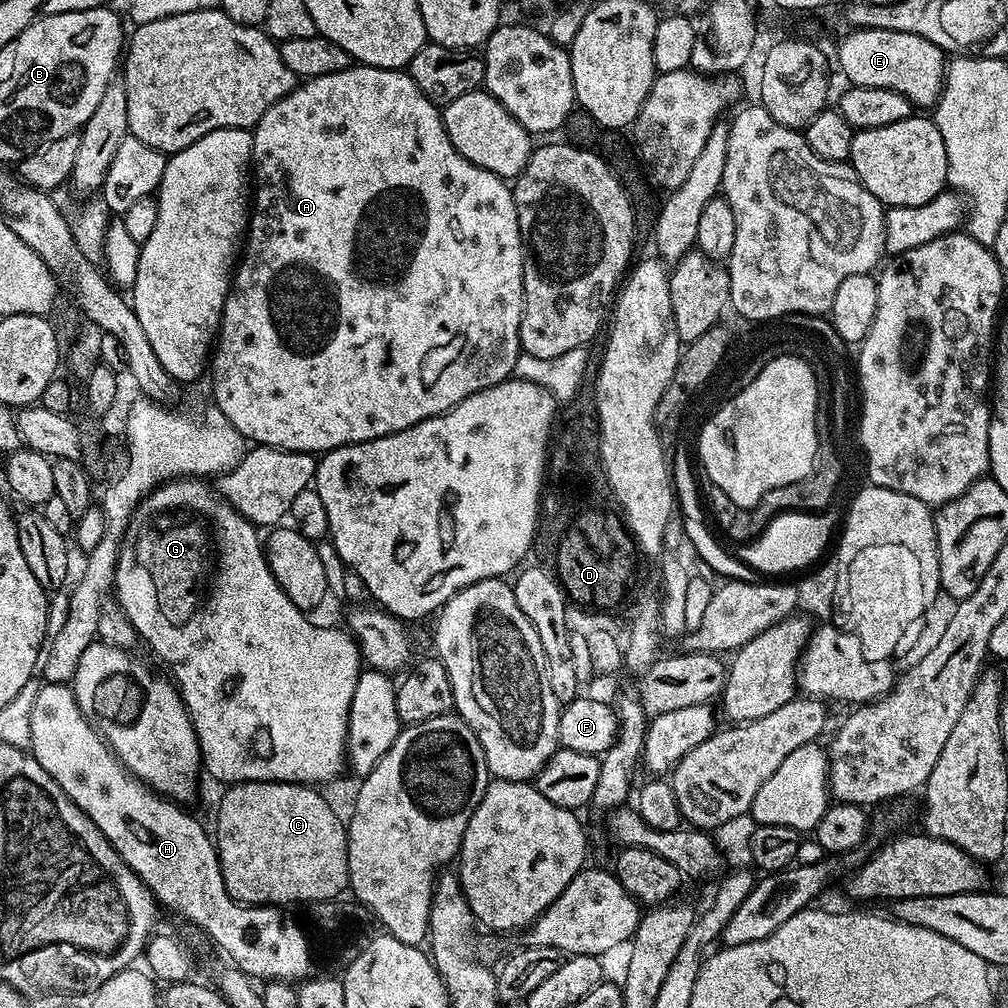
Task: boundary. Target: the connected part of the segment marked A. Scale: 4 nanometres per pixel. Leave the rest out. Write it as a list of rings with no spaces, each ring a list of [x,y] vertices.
[[[357,63],[346,70],[338,70],[334,74],[322,74],[313,80],[297,83],[290,94],[286,94],[257,122],[252,132],[252,167],[254,173],[254,207],[246,229],[246,243],[242,248],[242,259],[235,269],[224,303],[224,313],[220,319],[220,330],[214,340],[214,355],[210,360],[210,376],[212,372],[212,396],[215,407],[226,414],[226,418],[240,433],[245,441],[265,448],[281,448],[287,452],[310,452],[323,454],[332,452],[347,444],[361,444],[374,438],[382,438],[386,434],[394,434],[398,430],[406,430],[418,422],[431,416],[443,416],[458,402],[470,398],[470,394],[481,392],[509,379],[515,373],[516,359],[522,354],[520,346],[520,319],[524,309],[524,243],[520,237],[518,226],[518,210],[514,206],[512,188],[501,177],[490,174],[490,170],[482,170],[474,166],[450,142],[450,134],[446,134],[444,117],[441,109],[422,90],[418,90],[418,82],[399,68],[372,68],[368,64]]]

